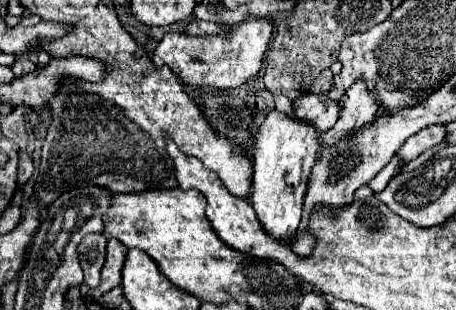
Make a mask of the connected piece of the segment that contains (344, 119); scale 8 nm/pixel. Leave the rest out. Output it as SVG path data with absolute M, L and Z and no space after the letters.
M355 83L341 97L339 109L341 109L341 113L339 113L335 127L329 129L327 133L323 133L323 137L321 137L321 145L325 145L325 147L335 145L339 137L345 137L345 135L357 131L359 127L371 123L379 111L379 105L377 105L375 95L371 95L371 91L367 91L365 83Z

